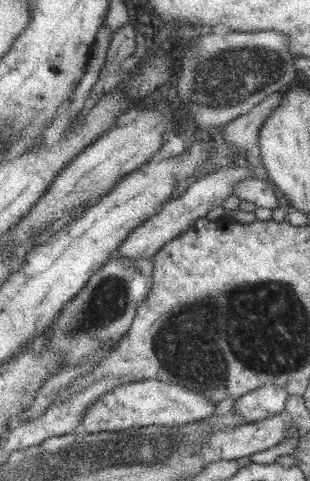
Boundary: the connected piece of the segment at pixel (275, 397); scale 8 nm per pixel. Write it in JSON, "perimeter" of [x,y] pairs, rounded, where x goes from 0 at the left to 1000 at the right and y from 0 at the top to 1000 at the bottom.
{"perimeter":[[[865,798],[761,827],[748,852],[790,881],[816,879],[913,857],[926,823],[929,817],[906,802]]]}

